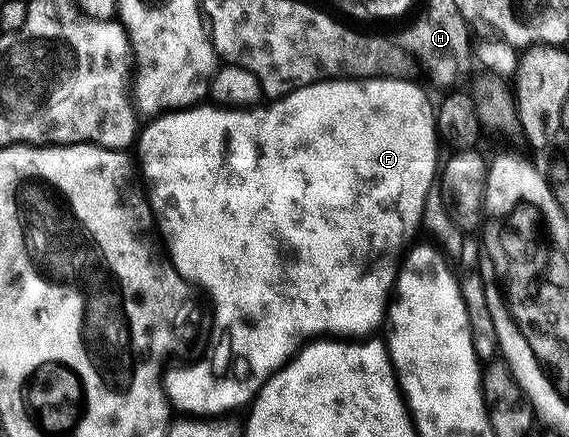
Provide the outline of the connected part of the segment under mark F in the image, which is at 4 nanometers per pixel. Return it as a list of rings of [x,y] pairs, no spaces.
[[[374,78],[374,79],[371,79],[371,80],[350,80],[350,79],[348,79],[348,80],[317,80],[317,81],[316,81],[316,82],[314,82],[314,84],[308,84],[308,85],[307,85],[307,86],[303,86],[303,87],[302,87],[302,88],[297,88],[297,89],[296,89],[296,90],[294,90],[294,92],[292,92],[292,93],[291,93],[291,94],[287,94],[287,95],[286,95],[286,96],[279,96],[279,97],[276,97],[276,98],[273,98],[273,99],[270,99],[270,100],[269,100],[269,101],[268,101],[268,103],[266,103],[266,104],[269,104],[269,105],[267,105],[267,106],[266,106],[266,108],[261,108],[261,107],[262,107],[262,106],[254,106],[254,107],[251,107],[251,108],[223,108],[223,107],[220,107],[220,106],[208,106],[208,107],[209,107],[209,108],[205,108],[205,107],[206,107],[206,106],[194,106],[194,107],[192,107],[192,108],[182,108],[182,109],[180,109],[180,110],[174,110],[174,111],[171,111],[171,112],[163,112],[163,113],[160,113],[160,114],[158,114],[158,115],[156,115],[156,116],[154,116],[154,117],[152,117],[152,119],[150,119],[150,120],[149,120],[149,121],[148,121],[148,123],[149,123],[149,125],[147,125],[147,126],[146,126],[146,128],[145,128],[145,125],[144,125],[144,127],[142,127],[142,128],[141,128],[141,129],[140,129],[140,132],[139,132],[139,135],[138,135],[138,137],[137,137],[137,139],[136,139],[136,141],[135,141],[135,149],[136,149],[136,148],[137,148],[137,156],[136,156],[136,152],[135,152],[135,160],[136,160],[136,163],[137,163],[137,164],[138,164],[138,165],[139,165],[139,172],[140,172],[140,175],[141,175],[141,176],[142,176],[142,177],[143,177],[143,184],[144,184],[144,187],[145,187],[145,188],[146,188],[146,189],[147,189],[147,199],[148,199],[148,202],[149,202],[149,209],[150,209],[150,210],[152,210],[152,211],[153,211],[153,223],[154,223],[154,225],[155,225],[155,228],[156,228],[156,231],[157,231],[157,232],[158,232],[158,233],[159,233],[159,240],[160,240],[160,243],[161,243],[161,244],[162,244],[162,245],[163,245],[163,248],[164,248],[164,251],[165,251],[165,252],[166,252],[166,253],[167,253],[167,259],[168,259],[168,260],[169,260],[169,261],[170,261],[170,262],[172,262],[172,263],[173,263],[173,268],[174,268],[174,269],[175,269],[175,271],[176,271],[176,272],[178,272],[178,273],[179,273],[179,275],[181,275],[181,276],[182,276],[182,278],[184,278],[184,279],[185,279],[185,280],[188,280],[188,281],[189,281],[189,283],[190,283],[190,284],[192,284],[192,285],[194,285],[194,286],[196,286],[196,287],[197,287],[197,288],[198,288],[198,289],[200,289],[200,291],[201,291],[201,292],[202,292],[202,293],[204,293],[204,292],[203,292],[203,291],[205,291],[205,292],[206,292],[206,294],[207,294],[207,295],[209,295],[209,296],[210,296],[210,298],[211,298],[211,299],[213,299],[213,328],[214,328],[214,330],[215,330],[215,331],[217,331],[217,341],[215,341],[215,342],[214,342],[214,344],[213,344],[213,349],[211,349],[211,350],[210,350],[210,352],[209,352],[209,357],[207,357],[207,358],[206,358],[206,360],[205,360],[205,361],[203,361],[203,362],[202,362],[202,364],[197,364],[197,365],[195,365],[195,366],[194,366],[194,368],[193,368],[193,369],[191,369],[191,370],[190,370],[190,372],[173,372],[173,373],[171,373],[171,374],[170,374],[170,376],[169,376],[169,373],[168,373],[168,375],[166,375],[166,376],[165,376],[165,377],[164,377],[164,380],[163,380],[163,387],[164,387],[164,389],[165,389],[165,398],[166,398],[166,400],[168,400],[168,401],[169,401],[169,403],[170,403],[170,405],[172,405],[172,407],[173,407],[173,408],[174,408],[174,409],[176,409],[176,411],[177,411],[177,408],[178,408],[178,410],[179,410],[179,411],[181,411],[181,414],[184,414],[184,415],[185,415],[185,416],[186,416],[186,417],[189,417],[189,418],[221,418],[221,417],[224,417],[224,416],[225,416],[225,415],[226,415],[226,414],[229,414],[229,413],[225,413],[225,412],[233,412],[233,411],[235,411],[235,410],[236,410],[236,408],[239,408],[239,407],[241,407],[241,406],[242,406],[242,405],[243,405],[243,404],[245,404],[245,405],[248,405],[248,404],[249,404],[249,403],[250,403],[250,401],[252,401],[252,399],[253,399],[253,397],[254,397],[254,396],[256,396],[256,394],[257,394],[257,391],[258,391],[258,390],[260,390],[260,388],[261,388],[261,387],[263,387],[263,385],[265,385],[265,384],[266,384],[266,382],[267,382],[267,381],[269,381],[269,379],[270,379],[270,378],[271,378],[271,377],[273,377],[273,374],[274,374],[274,372],[276,372],[276,371],[277,371],[277,369],[278,369],[278,368],[281,368],[281,367],[282,367],[282,365],[284,365],[284,364],[285,364],[285,361],[286,361],[286,360],[288,360],[288,359],[290,359],[290,357],[292,357],[292,355],[293,355],[293,353],[294,353],[294,352],[295,352],[295,351],[296,351],[296,350],[297,350],[297,349],[298,349],[298,348],[300,348],[300,347],[301,347],[301,345],[302,345],[302,344],[304,344],[304,343],[306,343],[306,341],[308,341],[308,340],[309,340],[309,339],[310,339],[310,338],[321,338],[321,337],[324,337],[324,336],[325,336],[325,335],[326,335],[326,334],[340,334],[340,335],[341,335],[341,336],[342,336],[342,337],[345,337],[345,338],[365,338],[365,337],[368,337],[368,336],[369,336],[369,335],[370,335],[370,334],[373,334],[373,333],[376,333],[376,332],[373,332],[373,331],[375,331],[375,330],[376,330],[376,328],[377,328],[377,327],[379,327],[379,326],[380,326],[380,324],[381,324],[381,327],[382,327],[382,324],[383,324],[383,321],[384,321],[384,320],[385,320],[385,319],[386,319],[386,316],[387,316],[387,305],[388,305],[388,303],[389,303],[389,301],[390,301],[390,299],[391,299],[391,293],[392,293],[392,291],[393,291],[393,282],[394,282],[394,280],[395,280],[395,279],[396,279],[396,276],[397,276],[397,274],[398,274],[398,271],[399,271],[399,259],[400,259],[400,258],[401,258],[401,257],[402,257],[402,254],[403,254],[403,249],[404,249],[404,248],[405,248],[405,247],[406,247],[406,244],[405,244],[405,239],[407,239],[407,238],[408,238],[408,236],[409,236],[409,235],[411,235],[411,234],[412,234],[412,232],[413,232],[413,231],[415,231],[415,230],[416,230],[416,228],[417,228],[417,230],[418,230],[418,229],[420,229],[420,228],[421,228],[421,227],[422,227],[422,216],[423,216],[423,214],[424,214],[424,203],[425,203],[425,201],[426,201],[426,200],[427,200],[427,192],[428,192],[428,190],[429,190],[429,189],[430,189],[430,188],[431,188],[431,187],[432,187],[432,186],[433,186],[433,185],[435,185],[435,181],[436,181],[436,180],[437,180],[437,179],[438,179],[438,176],[439,176],[439,159],[438,159],[438,160],[437,160],[437,146],[438,146],[438,147],[439,147],[439,137],[438,137],[438,134],[437,134],[437,118],[436,118],[436,115],[435,115],[435,104],[434,104],[434,101],[433,101],[433,102],[431,102],[431,101],[429,101],[429,96],[428,96],[428,94],[427,94],[427,93],[425,93],[425,92],[424,92],[424,90],[423,90],[423,89],[421,89],[421,88],[420,88],[420,86],[419,86],[419,85],[417,85],[417,84],[416,84],[416,82],[415,82],[415,81],[413,81],[413,80],[401,80],[401,79],[402,79],[402,78]]]

